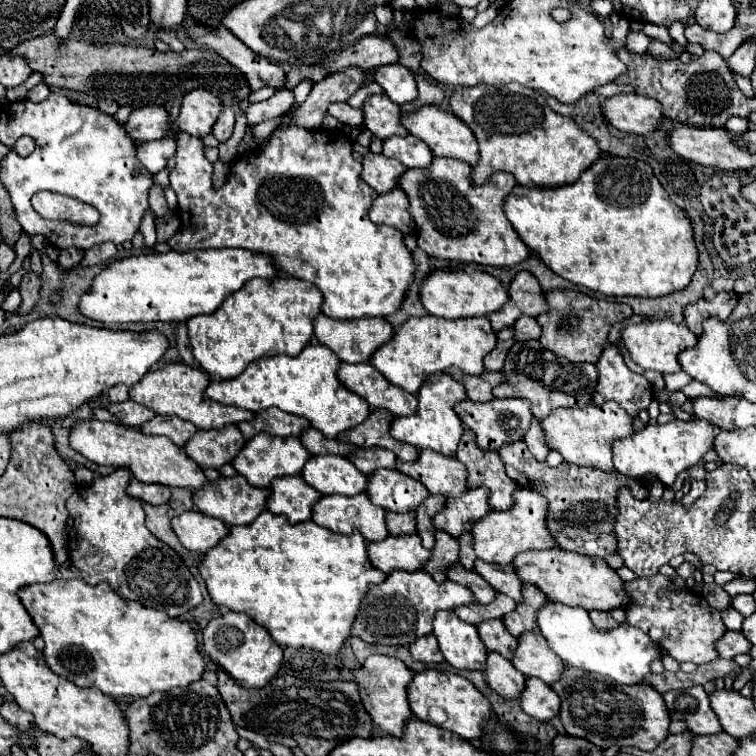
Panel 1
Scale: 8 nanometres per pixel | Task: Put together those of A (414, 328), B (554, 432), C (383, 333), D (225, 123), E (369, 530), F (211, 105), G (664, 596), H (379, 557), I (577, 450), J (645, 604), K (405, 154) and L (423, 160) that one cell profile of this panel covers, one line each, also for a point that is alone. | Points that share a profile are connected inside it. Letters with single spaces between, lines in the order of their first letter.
A
B I
C
D
E
F
G J
H
K L

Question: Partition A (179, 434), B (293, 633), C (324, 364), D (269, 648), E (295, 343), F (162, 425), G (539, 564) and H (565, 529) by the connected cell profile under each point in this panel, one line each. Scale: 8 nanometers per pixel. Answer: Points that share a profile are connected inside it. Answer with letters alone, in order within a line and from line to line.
A F
B
C
D
E
G
H

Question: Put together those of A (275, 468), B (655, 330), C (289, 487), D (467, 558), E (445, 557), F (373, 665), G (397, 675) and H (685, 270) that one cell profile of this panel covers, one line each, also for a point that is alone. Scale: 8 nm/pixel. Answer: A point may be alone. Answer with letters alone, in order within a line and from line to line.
A
B
C
D
E
F G
H

